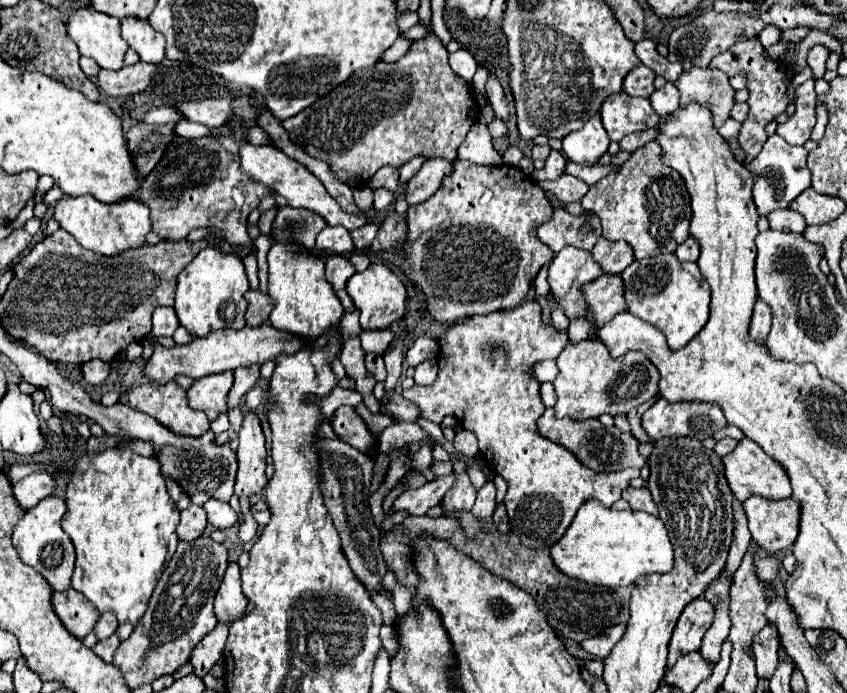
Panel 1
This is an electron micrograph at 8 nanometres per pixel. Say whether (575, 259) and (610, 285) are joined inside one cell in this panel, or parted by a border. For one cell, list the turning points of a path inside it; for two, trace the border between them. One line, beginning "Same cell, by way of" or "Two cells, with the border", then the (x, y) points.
Two cells, with the border (599, 327), (589, 311), (583, 287), (597, 280), (603, 273)

